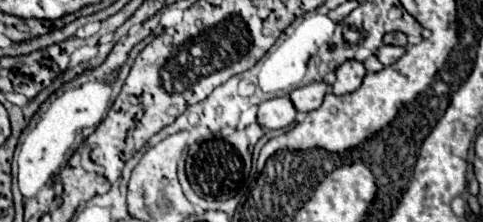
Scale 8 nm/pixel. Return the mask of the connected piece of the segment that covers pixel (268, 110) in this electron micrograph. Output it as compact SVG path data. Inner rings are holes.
M276 97L270 101L260 103L258 107L258 123L264 129L284 129L296 121L296 107L292 105L290 97Z

